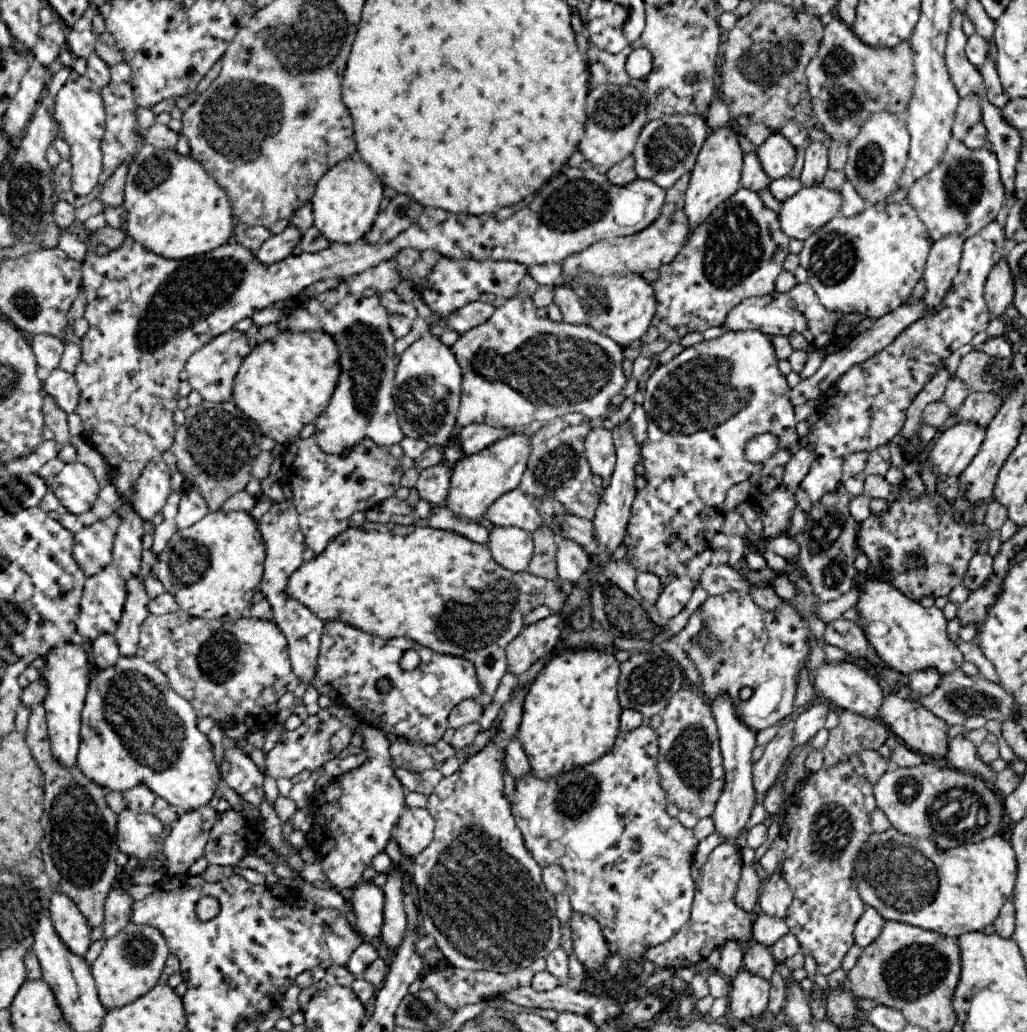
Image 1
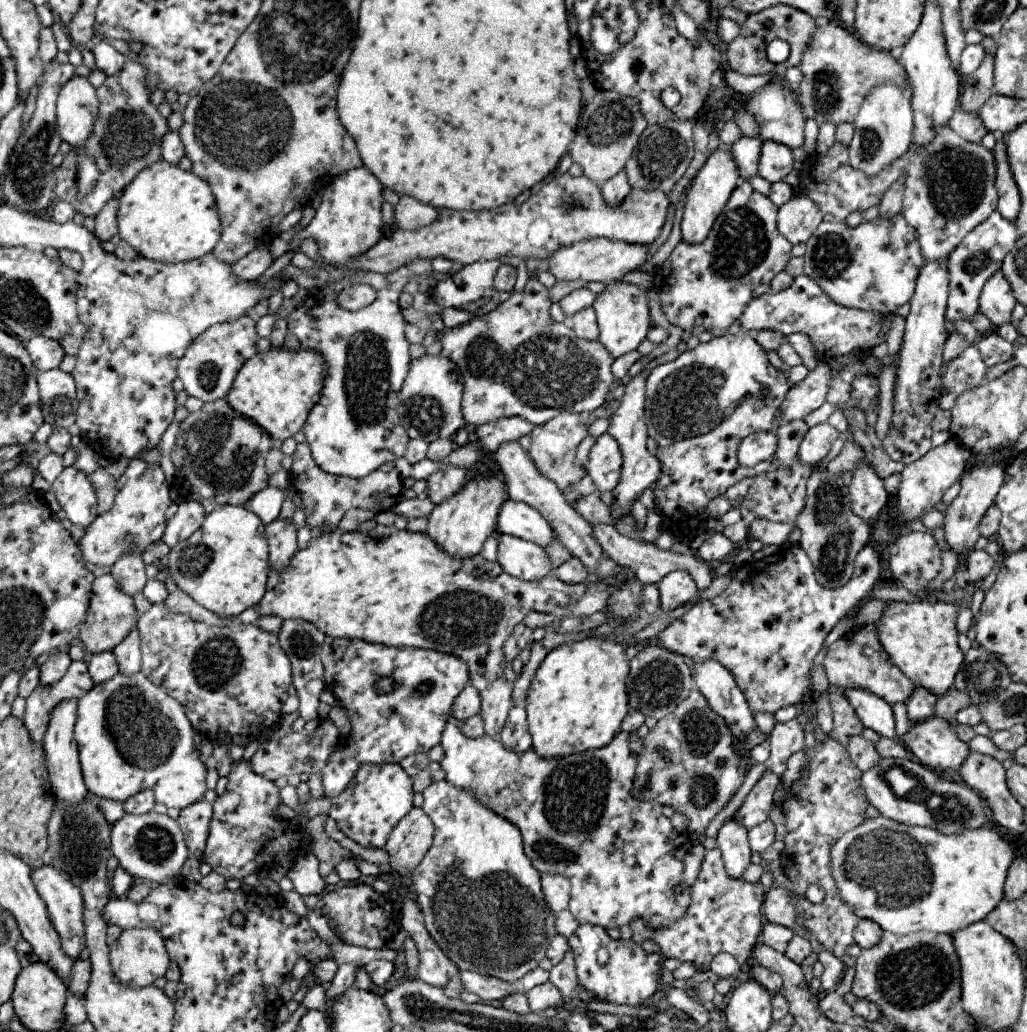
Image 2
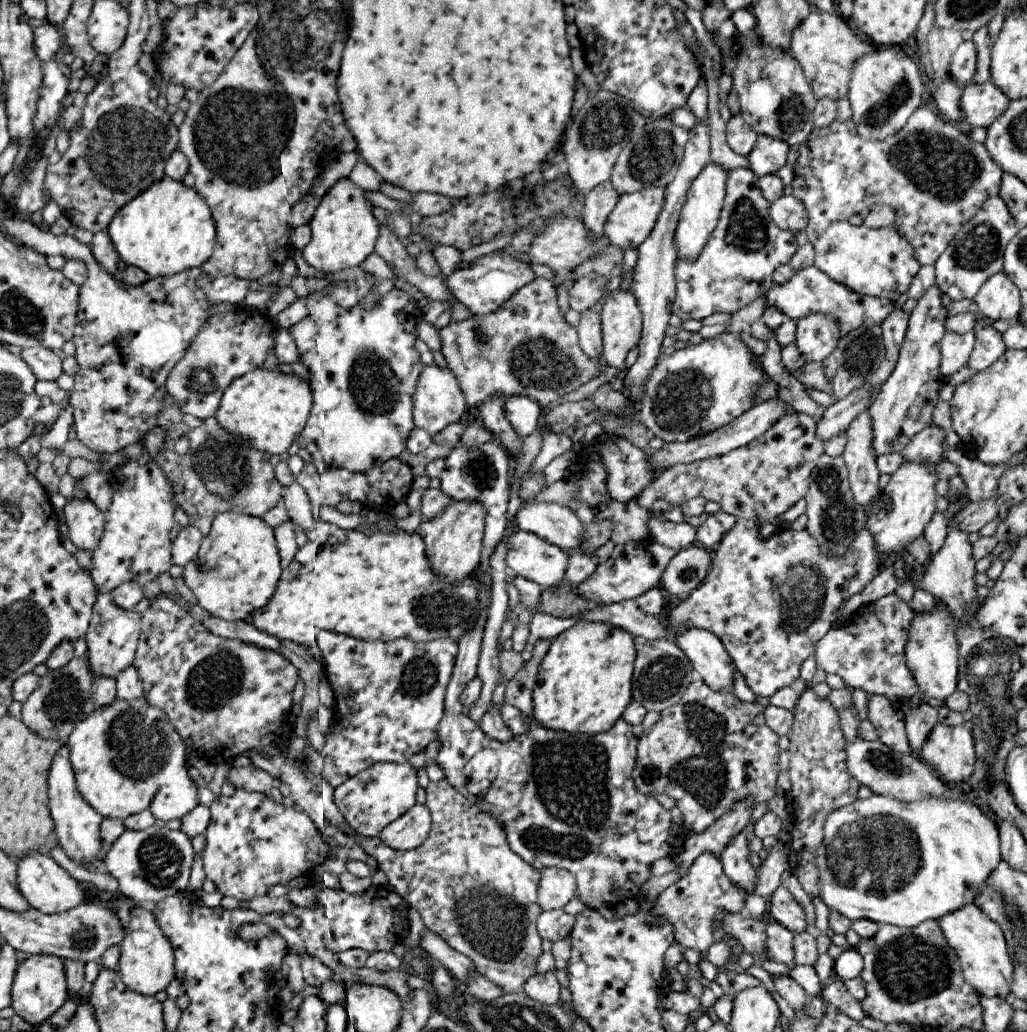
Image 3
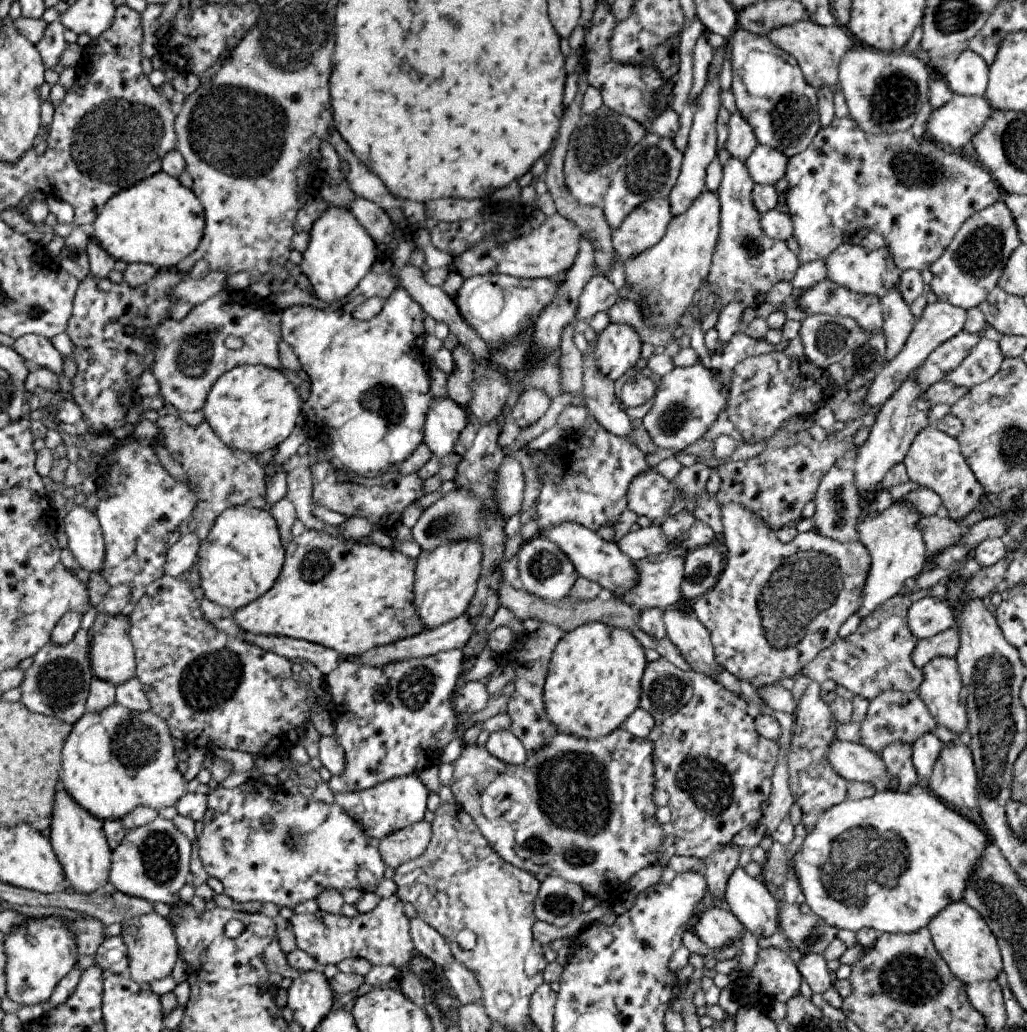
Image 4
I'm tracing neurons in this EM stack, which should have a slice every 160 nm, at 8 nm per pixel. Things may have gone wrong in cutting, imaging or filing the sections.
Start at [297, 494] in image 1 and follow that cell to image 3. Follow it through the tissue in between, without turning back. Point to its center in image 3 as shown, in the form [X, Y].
[383, 487]

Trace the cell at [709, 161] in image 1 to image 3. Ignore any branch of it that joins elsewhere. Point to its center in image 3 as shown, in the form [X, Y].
[705, 197]

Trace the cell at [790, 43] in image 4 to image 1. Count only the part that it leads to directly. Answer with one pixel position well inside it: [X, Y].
[847, 82]

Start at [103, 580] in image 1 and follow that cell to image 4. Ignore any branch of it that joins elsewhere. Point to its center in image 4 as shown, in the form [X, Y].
[114, 656]

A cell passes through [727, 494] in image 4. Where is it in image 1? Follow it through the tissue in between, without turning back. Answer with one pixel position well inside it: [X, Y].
[773, 503]

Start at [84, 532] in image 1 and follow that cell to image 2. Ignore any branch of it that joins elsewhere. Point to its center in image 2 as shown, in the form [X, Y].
[138, 518]

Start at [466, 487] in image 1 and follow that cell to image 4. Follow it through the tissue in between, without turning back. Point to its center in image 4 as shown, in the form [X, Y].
[445, 581]

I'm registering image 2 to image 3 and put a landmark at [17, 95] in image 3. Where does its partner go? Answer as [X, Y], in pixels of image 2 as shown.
[16, 85]

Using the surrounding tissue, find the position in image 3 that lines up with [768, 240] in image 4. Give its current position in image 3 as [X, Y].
[767, 230]

